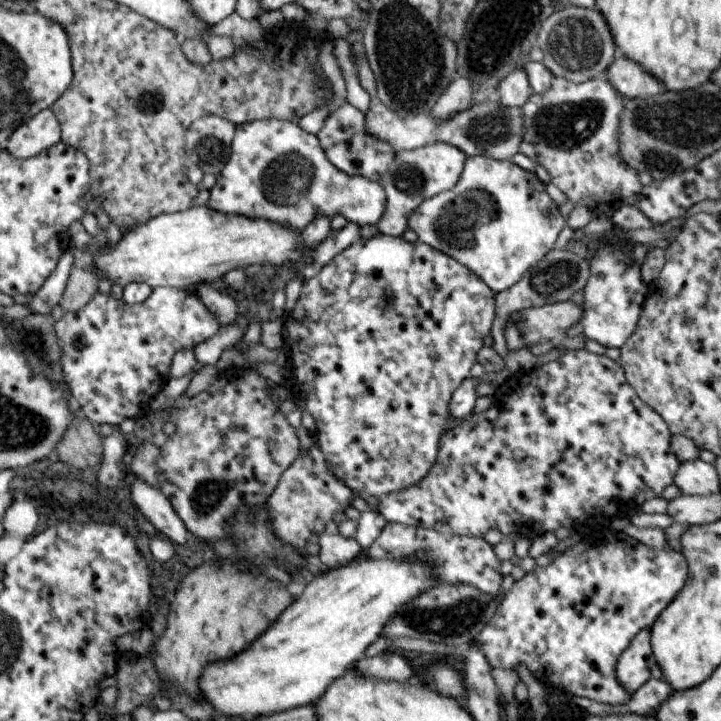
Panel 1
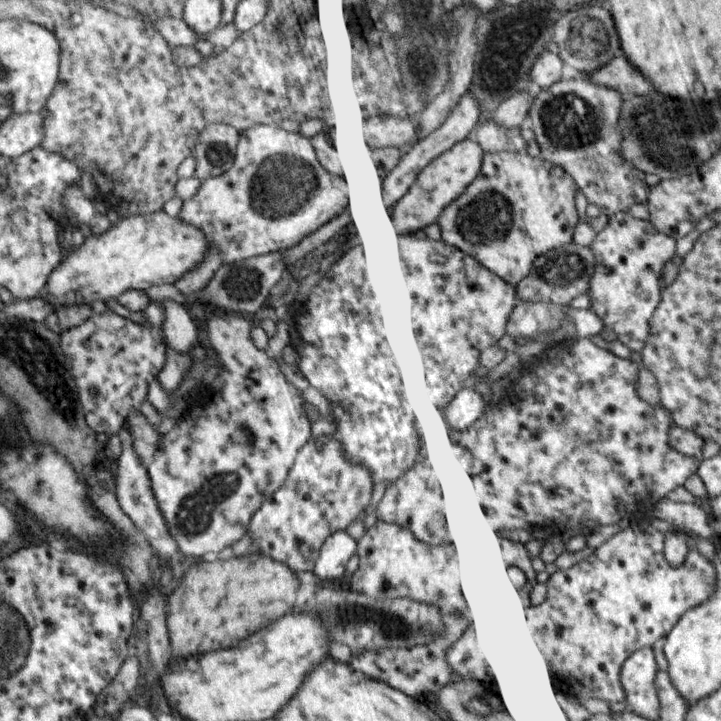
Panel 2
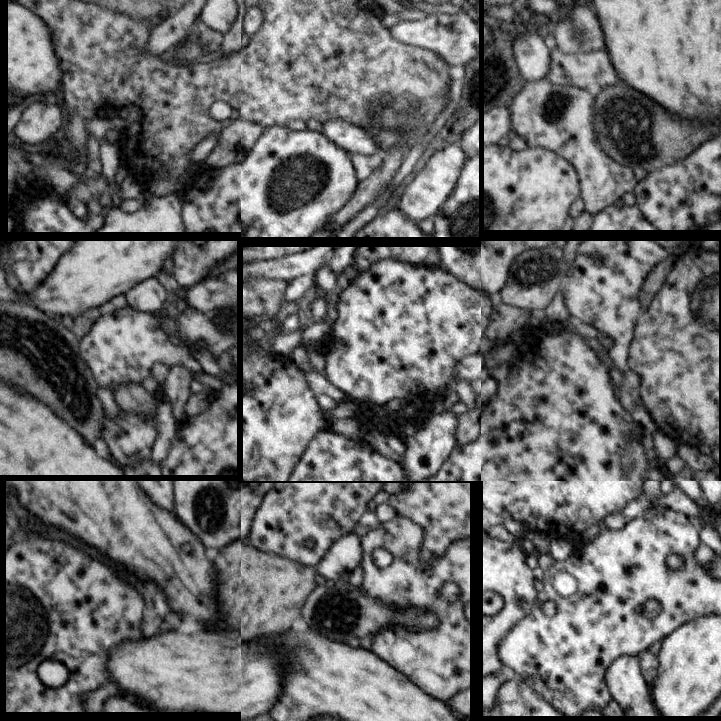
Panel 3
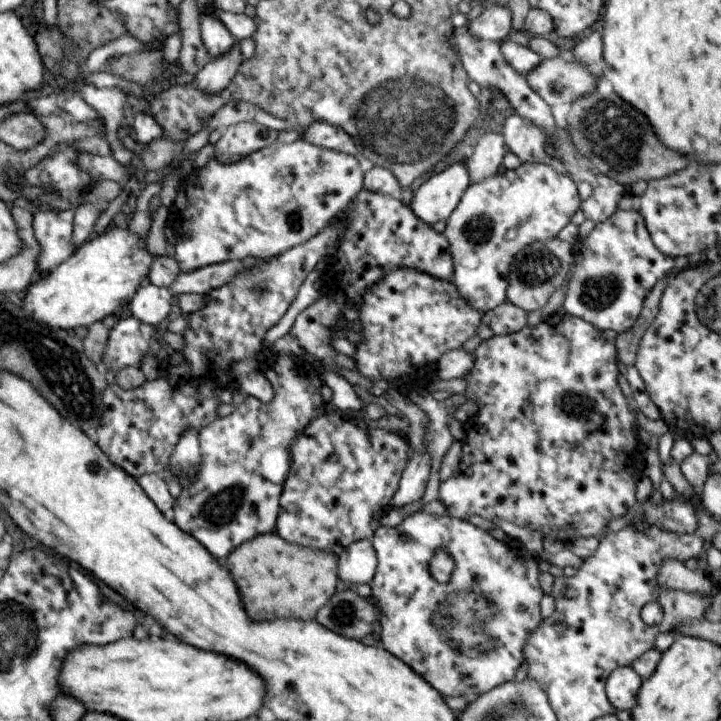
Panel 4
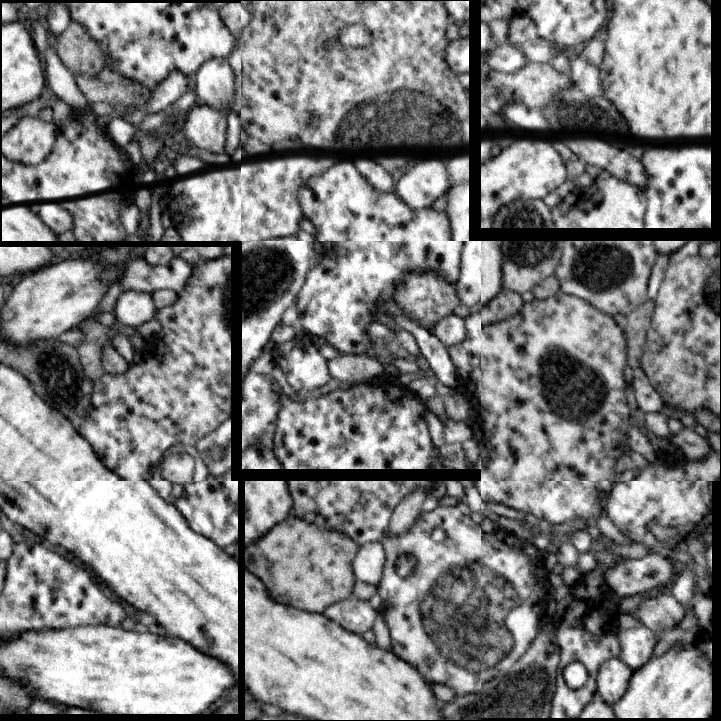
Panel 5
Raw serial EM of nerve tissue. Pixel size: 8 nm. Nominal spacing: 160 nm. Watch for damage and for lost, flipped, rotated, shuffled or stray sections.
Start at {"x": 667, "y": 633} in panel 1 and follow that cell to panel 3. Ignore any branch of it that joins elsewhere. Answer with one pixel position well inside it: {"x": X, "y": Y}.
{"x": 698, "y": 662}

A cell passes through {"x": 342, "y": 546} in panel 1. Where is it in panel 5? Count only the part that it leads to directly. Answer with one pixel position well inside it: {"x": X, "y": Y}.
{"x": 369, "y": 563}

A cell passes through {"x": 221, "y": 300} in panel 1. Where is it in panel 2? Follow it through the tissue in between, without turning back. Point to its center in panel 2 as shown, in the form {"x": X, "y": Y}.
{"x": 215, "y": 472}

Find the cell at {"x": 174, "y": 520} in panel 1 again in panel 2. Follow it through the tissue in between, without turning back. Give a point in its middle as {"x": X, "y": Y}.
{"x": 134, "y": 489}

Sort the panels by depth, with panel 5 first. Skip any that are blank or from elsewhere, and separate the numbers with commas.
5, 4, 3, 2, 1

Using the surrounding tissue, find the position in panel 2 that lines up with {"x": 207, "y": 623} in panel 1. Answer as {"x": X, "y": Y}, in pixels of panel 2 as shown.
{"x": 194, "y": 627}

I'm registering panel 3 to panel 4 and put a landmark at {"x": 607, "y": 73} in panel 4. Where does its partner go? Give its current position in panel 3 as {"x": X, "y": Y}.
{"x": 610, "y": 62}

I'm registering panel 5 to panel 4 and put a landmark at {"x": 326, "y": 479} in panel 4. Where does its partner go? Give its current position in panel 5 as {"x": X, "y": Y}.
{"x": 327, "y": 460}

